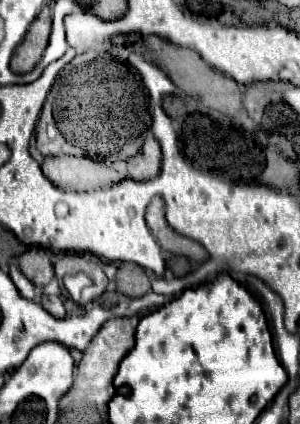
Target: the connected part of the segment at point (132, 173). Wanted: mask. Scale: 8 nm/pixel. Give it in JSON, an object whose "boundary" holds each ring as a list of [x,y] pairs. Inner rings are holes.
{"boundary":[[[147,136],[143,142],[143,148],[127,160],[127,170],[131,180],[151,180],[159,174],[161,168],[161,146],[155,140],[155,136]]]}

